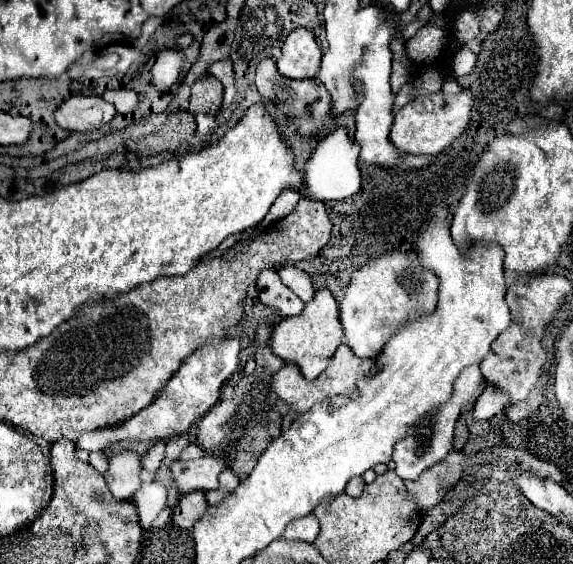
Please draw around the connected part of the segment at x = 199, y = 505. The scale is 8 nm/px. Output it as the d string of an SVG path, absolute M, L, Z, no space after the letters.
M203 491L187 493L179 499L177 507L173 509L173 521L181 529L193 529L195 521L203 517L205 509L207 509L207 497Z

